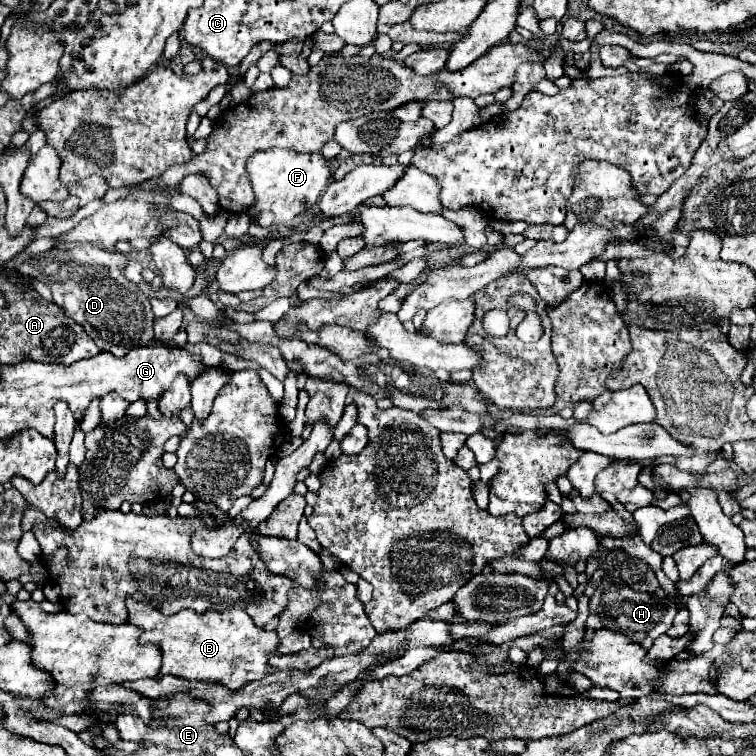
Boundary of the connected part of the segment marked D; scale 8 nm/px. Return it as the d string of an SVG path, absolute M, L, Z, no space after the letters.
M61 244L61 246L69 246L69 248L61 252L55 246L47 252L35 254L31 260L21 264L17 270L23 276L33 276L33 278L41 280L43 284L47 284L53 292L53 302L57 306L61 306L63 312L69 318L73 318L77 324L81 324L85 328L85 332L99 346L99 350L111 352L115 356L123 356L137 346L149 344L153 340L153 320L155 320L155 316L151 312L149 298L137 288L137 284L133 284L131 280L127 280L123 276L123 270L129 264L129 258L125 254L107 252L103 248L95 248L95 246L89 246L89 244Z

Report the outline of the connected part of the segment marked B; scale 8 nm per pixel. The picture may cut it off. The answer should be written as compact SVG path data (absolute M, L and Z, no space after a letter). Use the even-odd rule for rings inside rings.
M127 598L129 622L143 628L141 642L157 642L163 650L163 666L159 676L173 674L187 680L215 680L231 690L243 688L251 680L263 680L273 672L269 658L277 656L279 636L253 624L251 616L239 608L227 608L223 612L207 610L205 614L193 610L181 610L173 616L165 616L147 602Z

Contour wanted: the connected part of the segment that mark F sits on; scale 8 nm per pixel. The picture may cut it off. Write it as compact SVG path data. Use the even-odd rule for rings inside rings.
M283 148L259 150L247 160L247 174L255 190L255 200L251 210L255 212L273 212L277 222L289 222L301 212L315 206L319 194L323 192L331 168L321 152L317 154L295 154Z

